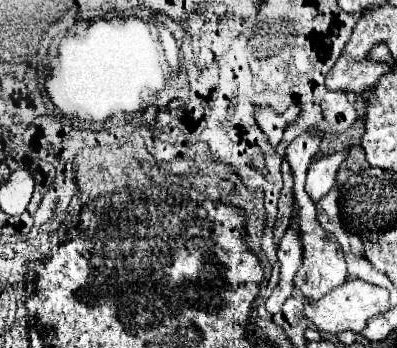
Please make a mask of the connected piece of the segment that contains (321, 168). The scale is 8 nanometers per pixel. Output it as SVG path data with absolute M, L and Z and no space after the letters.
M345 150L331 156L323 156L309 166L305 192L311 196L313 202L319 202L335 186L335 174L343 160L345 160Z

